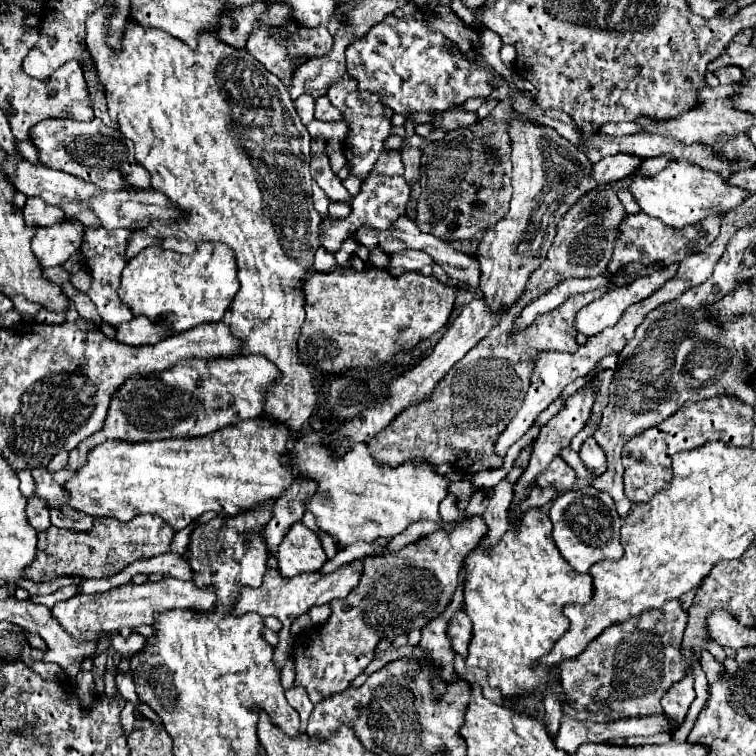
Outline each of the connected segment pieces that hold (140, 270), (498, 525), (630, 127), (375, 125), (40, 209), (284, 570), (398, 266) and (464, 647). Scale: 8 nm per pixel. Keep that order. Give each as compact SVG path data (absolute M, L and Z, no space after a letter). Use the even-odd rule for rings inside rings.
M154 244L130 258L122 278L118 296L132 314L144 314L152 322L168 320L172 334L186 332L204 322L220 322L238 292L234 256L222 244L202 244L194 254L184 256ZM176 316L176 318L168 318Z
M526 444L520 450L520 456L516 458L512 470L494 486L494 496L490 498L490 502L488 502L488 506L486 506L484 514L482 514L482 518L488 524L488 534L482 540L482 546L496 544L502 538L502 534L508 530L508 508L512 504L514 484L516 484L516 480L520 478L520 474L524 472L524 468L528 464L530 448L532 448L532 444Z
M606 122L606 124L598 126L598 132L612 134L612 136L622 136L622 134L642 132L642 128L638 128L638 124L630 124L630 122Z
M344 74L342 80L332 84L328 88L326 96L330 98L332 106L342 112L342 118L350 124L350 132L348 132L346 142L344 142L344 154L346 154L348 164L352 168L350 174L364 178L366 172L370 172L370 168L376 164L378 156L384 150L384 140L388 138L388 134L392 130L392 124L390 124L392 110L386 108L378 100L378 96L374 96L374 92L360 92L358 88L354 88L354 78L350 74Z
M28 200L24 210L22 210L24 222L30 228L40 228L48 224L56 224L62 220L62 210L56 206L50 206L42 200Z
M294 522L274 554L282 576L292 578L304 572L316 572L328 560L318 536L302 522Z
M396 252L394 256L390 256L390 264L386 270L392 276L398 276L410 270L420 270L422 266L430 266L430 260L426 260L424 252Z
M456 612L454 618L448 620L448 636L452 640L452 648L462 658L466 658L470 636L472 636L472 624L470 624L470 618L464 612Z

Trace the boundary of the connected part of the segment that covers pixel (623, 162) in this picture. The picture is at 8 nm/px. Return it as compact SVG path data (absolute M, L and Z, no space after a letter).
M620 152L620 154L614 154L614 156L602 158L598 164L594 164L592 176L600 184L616 182L616 180L622 180L622 178L630 176L636 168L640 168L640 164L642 164L642 158Z

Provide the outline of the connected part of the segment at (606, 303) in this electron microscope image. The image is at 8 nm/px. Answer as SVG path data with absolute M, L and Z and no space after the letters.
M672 262L670 266L664 266L644 278L636 278L628 286L610 288L606 296L590 302L576 314L576 330L586 336L594 336L604 328L614 326L630 304L636 304L648 298L650 294L654 294L670 278L676 276L676 270L678 270L678 262Z

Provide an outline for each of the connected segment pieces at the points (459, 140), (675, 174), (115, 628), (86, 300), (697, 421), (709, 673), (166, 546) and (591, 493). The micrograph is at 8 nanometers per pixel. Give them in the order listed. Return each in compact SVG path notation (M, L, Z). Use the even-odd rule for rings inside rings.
M508 100L498 102L498 106L478 122L474 132L466 132L466 128L456 128L448 132L442 140L430 142L422 148L422 164L420 164L420 186L422 194L418 198L416 208L416 226L420 232L434 234L444 242L478 238L484 230L492 228L502 216L506 216L506 208L510 202L510 136L506 136L506 120L510 120L512 106ZM482 140L486 144L494 144L506 156L502 164L486 164L482 160Z
M684 158L672 160L662 172L654 176L634 172L634 176L630 178L628 190L638 202L642 212L662 220L666 226L672 226L672 228L684 228L690 224L698 224L706 216L728 212L730 208L736 208L746 196L750 196L750 192L742 188L728 186L720 174L700 170L698 166L690 164Z
M164 576L158 582L148 580L146 584L140 586L124 584L102 594L74 594L72 598L58 602L52 608L52 616L76 640L96 640L100 634L118 634L122 628L132 630L142 624L152 624L156 612L164 612L172 608L208 610L212 608L214 600L216 596L212 588L196 588L194 582L184 582L172 576Z
M67 282L61 286L63 292L72 300L72 302L74 301L74 305L79 313L79 316L86 319L92 319L95 321L95 324L98 325L101 318L90 298L85 293L76 290L70 282Z
M714 396L700 402L686 402L678 412L670 418L660 422L654 428L634 436L622 450L622 466L624 466L624 494L632 502L644 502L654 496L658 488L666 484L670 478L672 456L682 450L700 448L708 442L724 442L732 446L748 446L752 442L752 428L754 428L754 410L732 396Z
M702 652L702 660L700 660L700 664L702 664L702 670L706 672L706 678L708 678L708 682L712 682L712 680L716 680L718 678L718 674L722 674L724 672L724 666L722 666L722 662L718 662L710 652Z
M136 516L130 524L114 518L96 518L92 530L74 532L50 526L38 534L36 560L26 566L24 576L32 582L46 582L54 576L76 576L76 578L102 578L112 576L130 566L136 560L152 558L156 554L170 552L174 528L158 516Z
M592 486L562 492L552 502L548 516L554 524L552 540L560 550L560 554L570 562L570 566L576 572L588 572L588 568L598 560L606 558L616 560L618 556L622 556L622 546L620 546L622 518L616 514L614 500L608 494L598 492Z

